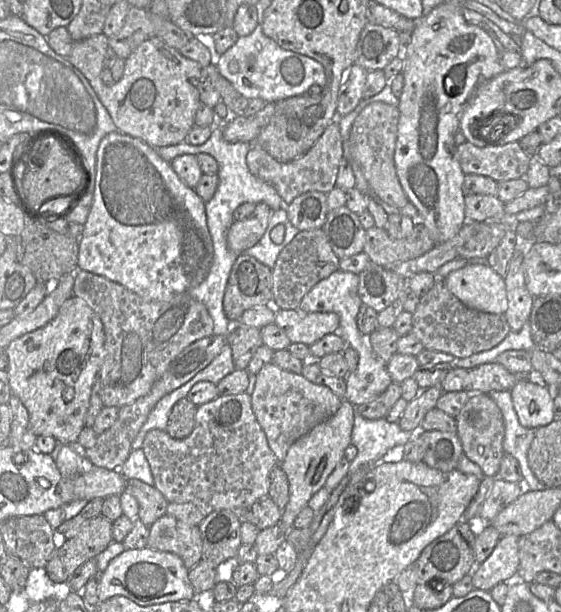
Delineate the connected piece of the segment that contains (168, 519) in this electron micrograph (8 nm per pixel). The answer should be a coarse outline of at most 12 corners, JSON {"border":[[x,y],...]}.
{"border":[[167,514],[147,547],[176,554],[189,570],[203,557],[198,525]]}

